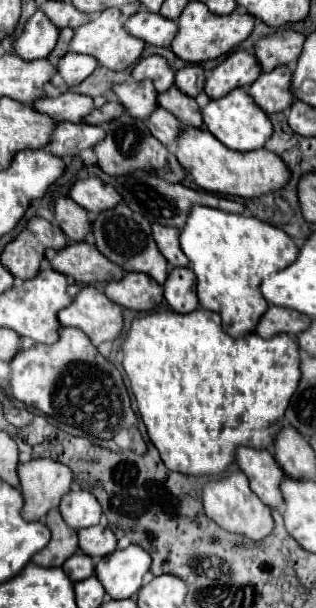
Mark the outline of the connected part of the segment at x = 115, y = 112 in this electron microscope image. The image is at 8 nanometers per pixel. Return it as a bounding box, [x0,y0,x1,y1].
[83,102,125,126]

